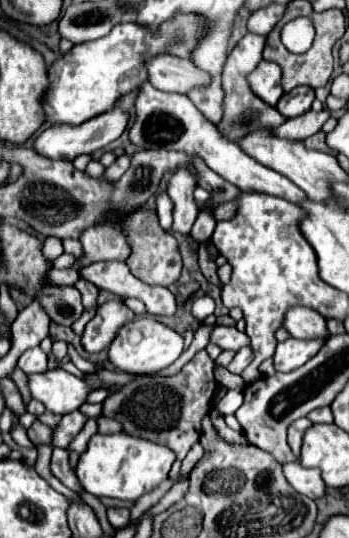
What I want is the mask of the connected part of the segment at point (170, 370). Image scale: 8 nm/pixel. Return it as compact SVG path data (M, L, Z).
M202 324L201 327L199 327L195 332L194 339L190 347L187 350L185 350L178 359L174 363L172 363L172 365L170 365L168 368L151 375L171 376L180 372L182 367L184 367L184 365L188 363L188 361L190 361L190 359L192 359L192 357L194 357L194 355L198 353L198 351L206 348L210 340L210 334L216 325L217 324Z

